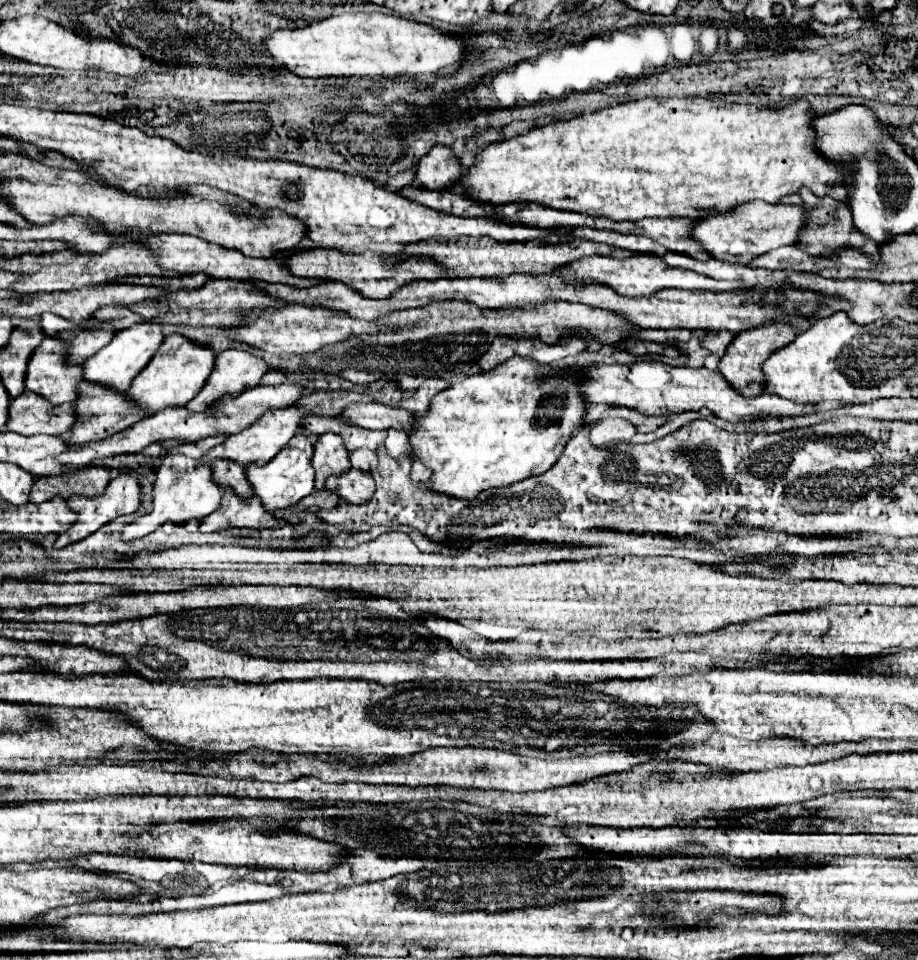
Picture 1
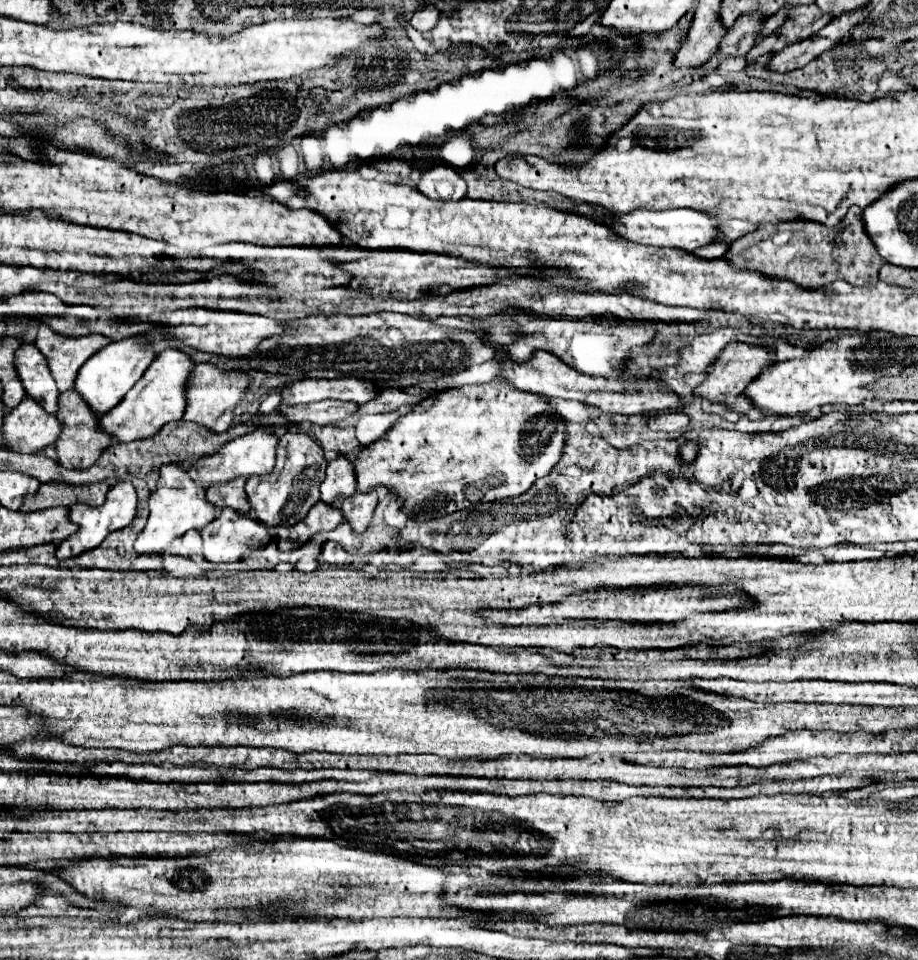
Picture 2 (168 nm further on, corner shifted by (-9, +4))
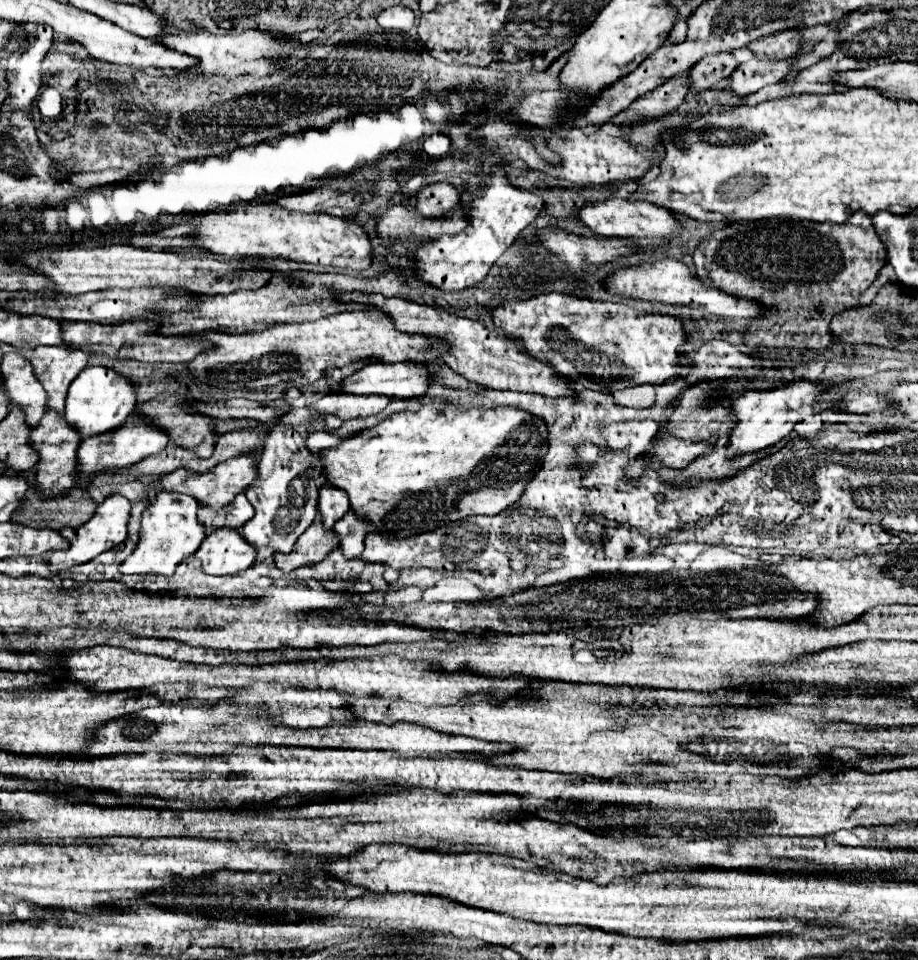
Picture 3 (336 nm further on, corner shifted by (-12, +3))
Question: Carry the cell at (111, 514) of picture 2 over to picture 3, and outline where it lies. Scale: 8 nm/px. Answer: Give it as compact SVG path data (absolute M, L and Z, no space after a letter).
M113 494L109 498L105 498L99 506L97 512L93 514L93 518L89 522L85 522L83 526L79 526L77 530L69 530L63 528L61 536L69 540L69 550L65 552L53 552L53 560L49 560L51 566L59 568L59 570L67 570L75 564L85 564L91 562L95 556L99 556L105 550L111 550L115 546L119 546L125 538L127 538L127 520L129 520L129 510L131 510L131 502L127 498L123 498L121 494Z

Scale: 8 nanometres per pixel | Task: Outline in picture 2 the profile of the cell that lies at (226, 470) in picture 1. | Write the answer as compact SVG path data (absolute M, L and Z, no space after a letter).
M242 477L230 479L230 483L212 483L206 491L206 499L216 507L232 507L240 513L248 513L250 503L246 499L244 485L246 485L246 479Z

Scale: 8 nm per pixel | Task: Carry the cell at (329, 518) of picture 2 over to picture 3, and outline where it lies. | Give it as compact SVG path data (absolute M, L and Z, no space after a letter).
M315 522L311 524L309 530L303 532L301 540L297 540L291 554L275 554L273 558L277 568L287 574L295 568L325 560L337 548L337 544L339 544L337 532L329 532L323 528L321 522Z

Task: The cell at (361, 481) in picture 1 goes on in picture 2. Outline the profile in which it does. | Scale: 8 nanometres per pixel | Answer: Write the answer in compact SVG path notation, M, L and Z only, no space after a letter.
M356 491L354 495L350 495L350 499L338 499L336 501L344 513L344 519L352 525L354 531L362 533L368 523L372 521L372 513L376 509L376 503L378 503L378 495L376 491L370 491L366 495L362 495L360 491Z

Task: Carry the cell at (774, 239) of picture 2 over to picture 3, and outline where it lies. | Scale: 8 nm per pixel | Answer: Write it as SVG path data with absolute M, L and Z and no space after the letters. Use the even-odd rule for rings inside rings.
M855 212L843 224L785 218L727 224L709 232L699 242L693 262L695 274L701 276L703 284L721 288L737 298L753 298L757 304L769 308L765 316L751 320L741 332L747 346L825 350L833 342L827 322L835 314L857 306L859 296L885 266L887 254L871 216ZM783 312L789 312L789 316L777 320Z

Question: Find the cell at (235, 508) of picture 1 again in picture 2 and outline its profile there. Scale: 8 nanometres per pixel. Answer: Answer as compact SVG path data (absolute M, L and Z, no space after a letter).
M230 507L220 509L220 513L216 515L216 519L212 523L208 523L202 529L202 539L204 539L204 557L212 563L226 563L226 561L240 561L244 557L248 557L254 549L268 545L270 541L274 541L268 533L268 527L258 523L256 519L248 519L246 515L238 515L238 511L230 511Z

